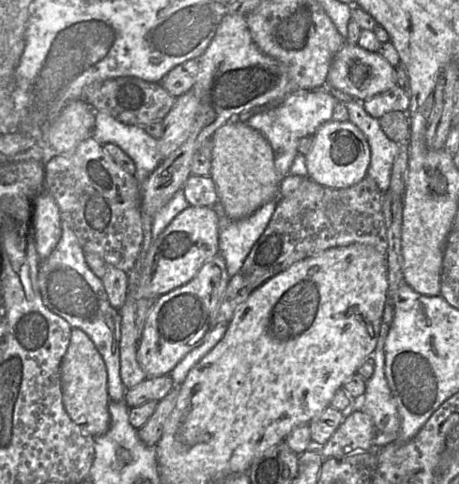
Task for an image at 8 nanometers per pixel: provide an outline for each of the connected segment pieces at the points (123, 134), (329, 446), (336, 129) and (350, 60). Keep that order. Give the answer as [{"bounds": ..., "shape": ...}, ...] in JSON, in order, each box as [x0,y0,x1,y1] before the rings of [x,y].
[{"bounds":[92,111,161,185],"shape":[[[96,111],[95,116],[92,137],[101,145],[113,143],[119,146],[133,160],[136,167],[134,176],[141,185],[161,163],[158,140],[151,137],[142,126],[124,124],[106,112]]]},{"bounds":[311,411,374,459],"shape":[[[354,411],[344,421],[323,447],[311,447],[319,451],[323,459],[342,458],[357,451],[373,448],[374,426],[368,414]]]},{"bounds":[305,120,371,189],"shape":[[[330,120],[315,132],[313,145],[305,159],[310,179],[325,187],[345,189],[367,176],[371,153],[365,135],[353,123]]]},{"bounds":[326,41,396,101],"shape":[[[345,41],[330,65],[326,87],[330,86],[340,90],[357,101],[365,101],[388,91],[396,84],[395,67],[378,52],[371,52],[358,44],[350,44]]]}]

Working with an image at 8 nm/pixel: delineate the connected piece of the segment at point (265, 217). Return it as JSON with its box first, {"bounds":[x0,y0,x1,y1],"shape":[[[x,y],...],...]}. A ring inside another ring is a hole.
{"bounds":[214,197,280,277],"shape":[[[277,197],[241,220],[232,220],[221,205],[214,207],[219,216],[219,253],[224,258],[229,277],[243,266],[253,245],[266,229],[280,197]]]}

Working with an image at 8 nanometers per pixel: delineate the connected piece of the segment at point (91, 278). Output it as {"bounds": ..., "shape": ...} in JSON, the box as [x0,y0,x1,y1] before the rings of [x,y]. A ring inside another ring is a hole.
{"bounds":[38,220,126,401],"shape":[[[62,220],[61,238],[53,252],[38,269],[38,286],[44,305],[65,319],[72,328],[84,331],[95,344],[107,370],[107,388],[110,401],[125,401],[126,387],[120,375],[120,340],[122,317],[109,302],[103,282],[87,265],[85,253],[75,233]]]}

